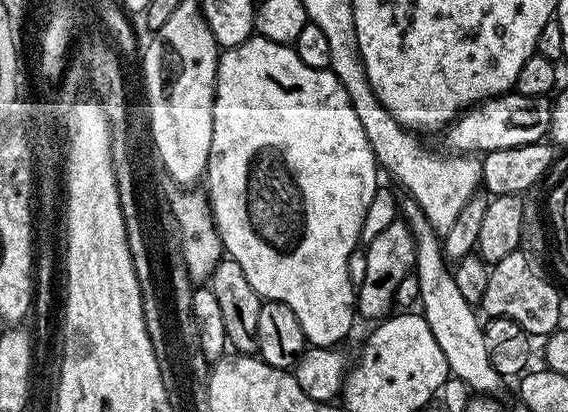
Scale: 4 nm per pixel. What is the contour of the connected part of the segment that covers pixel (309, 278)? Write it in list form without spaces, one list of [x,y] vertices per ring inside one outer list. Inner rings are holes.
[[[258,34],[252,35],[251,39],[246,40],[241,46],[220,51],[215,75],[213,142],[205,173],[205,191],[215,215],[215,225],[223,239],[226,255],[235,260],[237,266],[241,266],[241,270],[245,270],[249,286],[253,286],[253,290],[257,290],[257,294],[264,301],[276,300],[289,306],[289,310],[297,314],[297,322],[301,322],[301,330],[308,345],[316,348],[334,348],[350,334],[351,327],[354,326],[355,320],[357,321],[357,288],[353,283],[353,276],[351,280],[351,255],[354,254],[355,247],[360,247],[366,210],[373,201],[375,192],[381,187],[379,176],[381,177],[381,169],[375,163],[375,155],[369,146],[369,138],[365,138],[365,130],[357,118],[357,110],[353,110],[345,86],[341,86],[341,82],[332,72],[326,68],[305,66],[305,62],[301,62],[301,58],[295,53],[294,47],[269,42]]]

